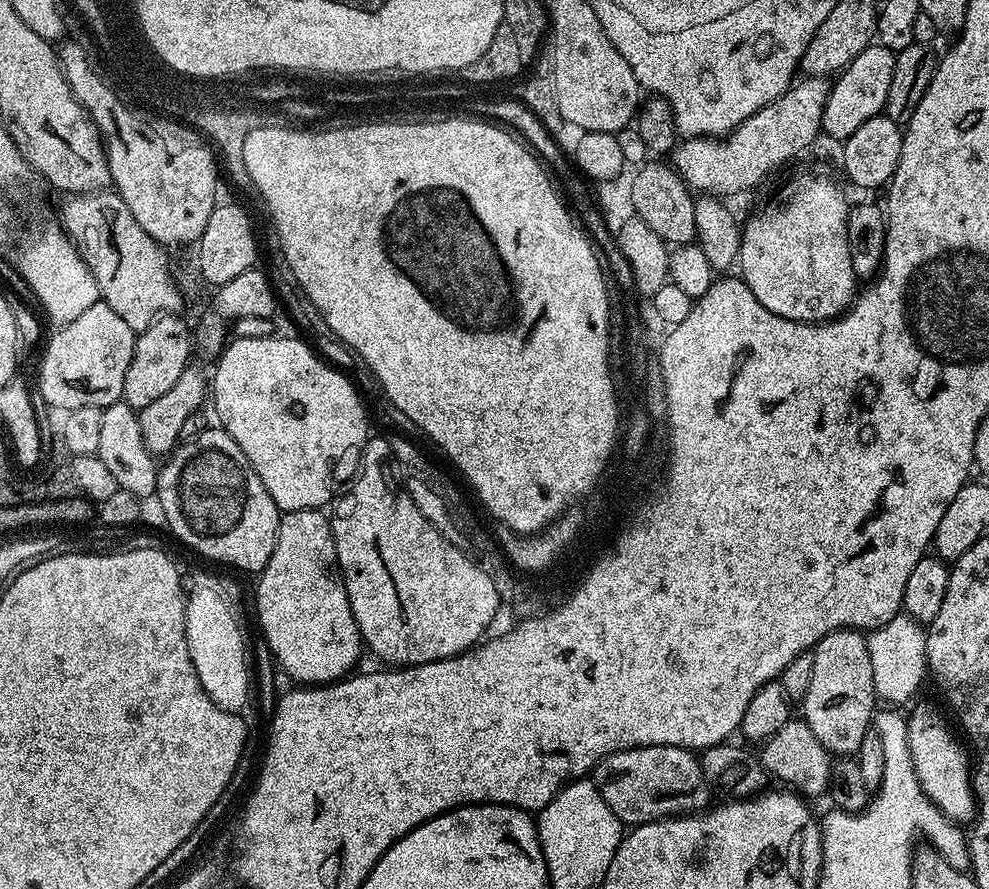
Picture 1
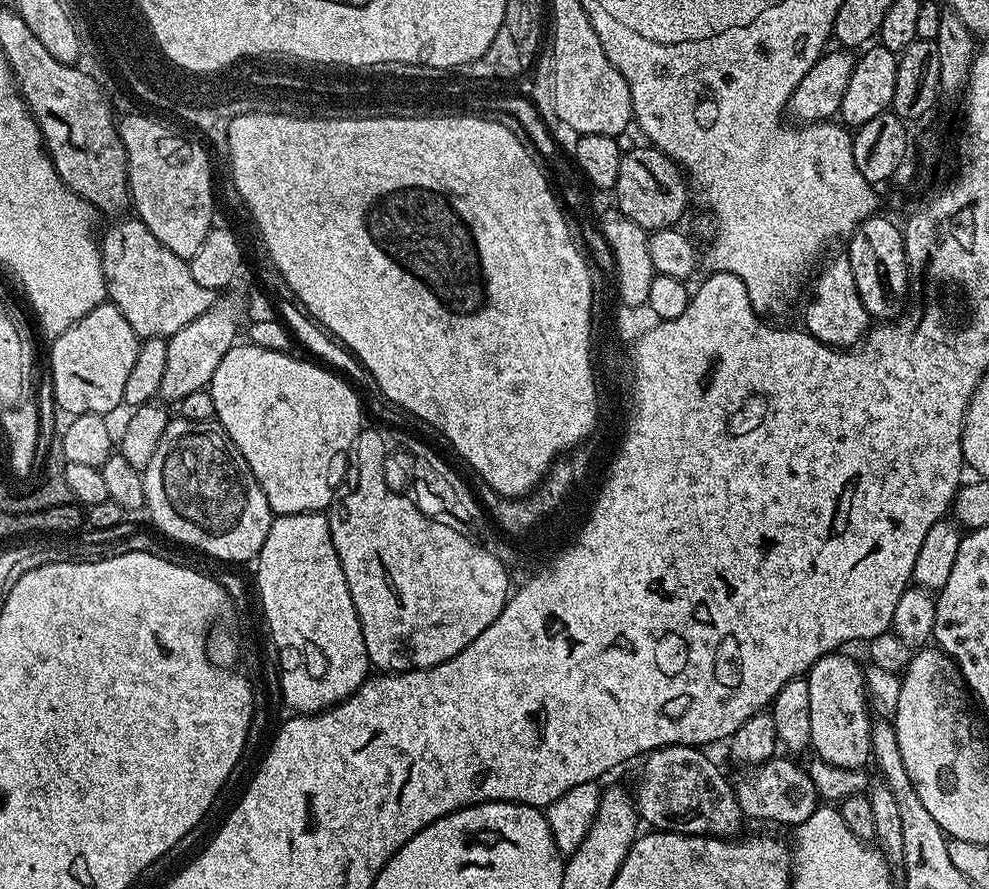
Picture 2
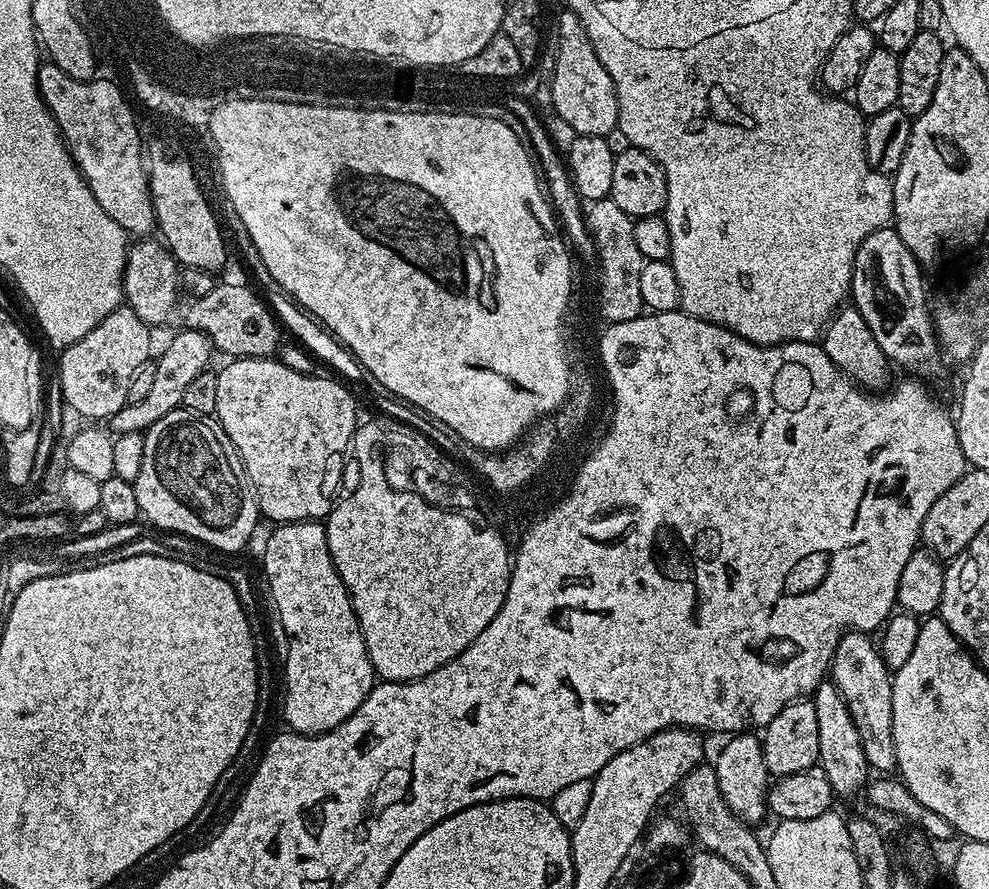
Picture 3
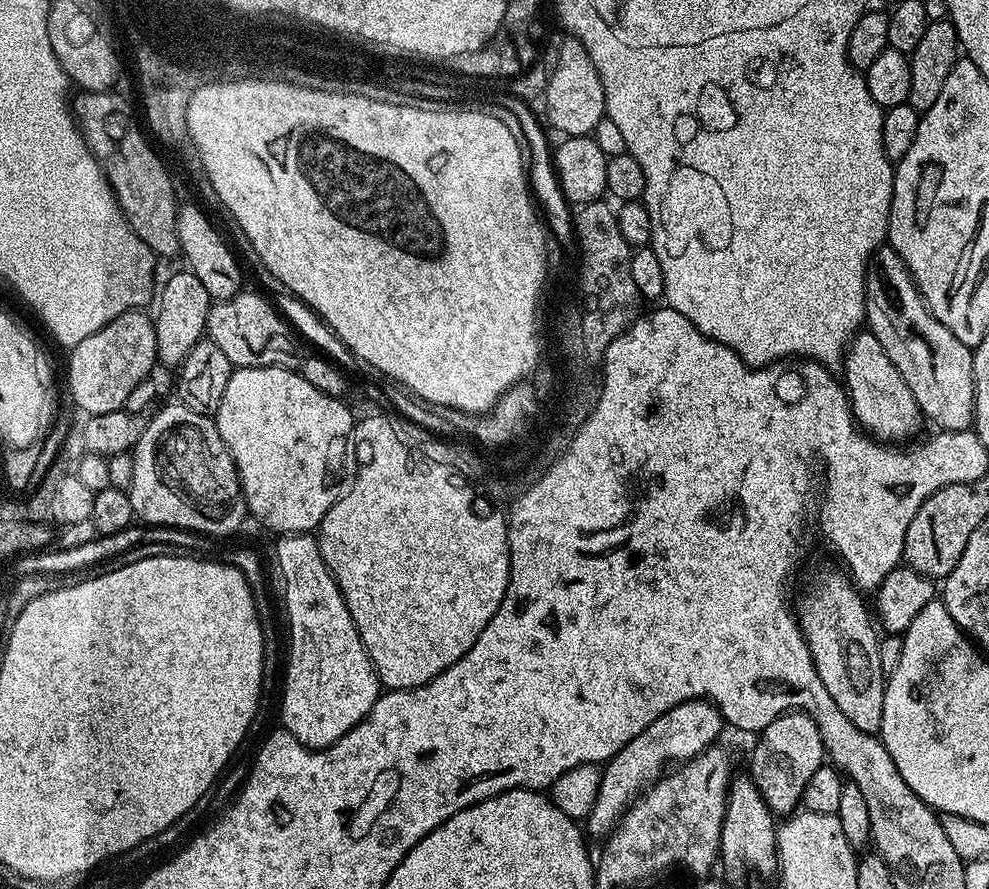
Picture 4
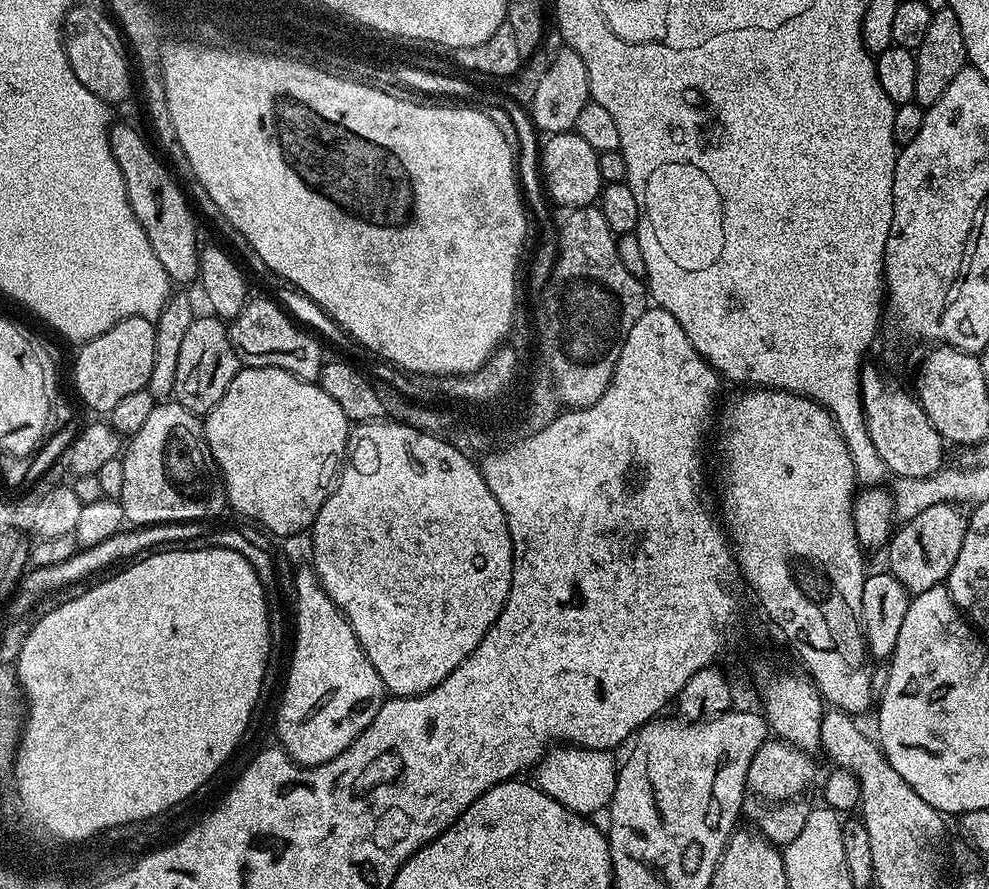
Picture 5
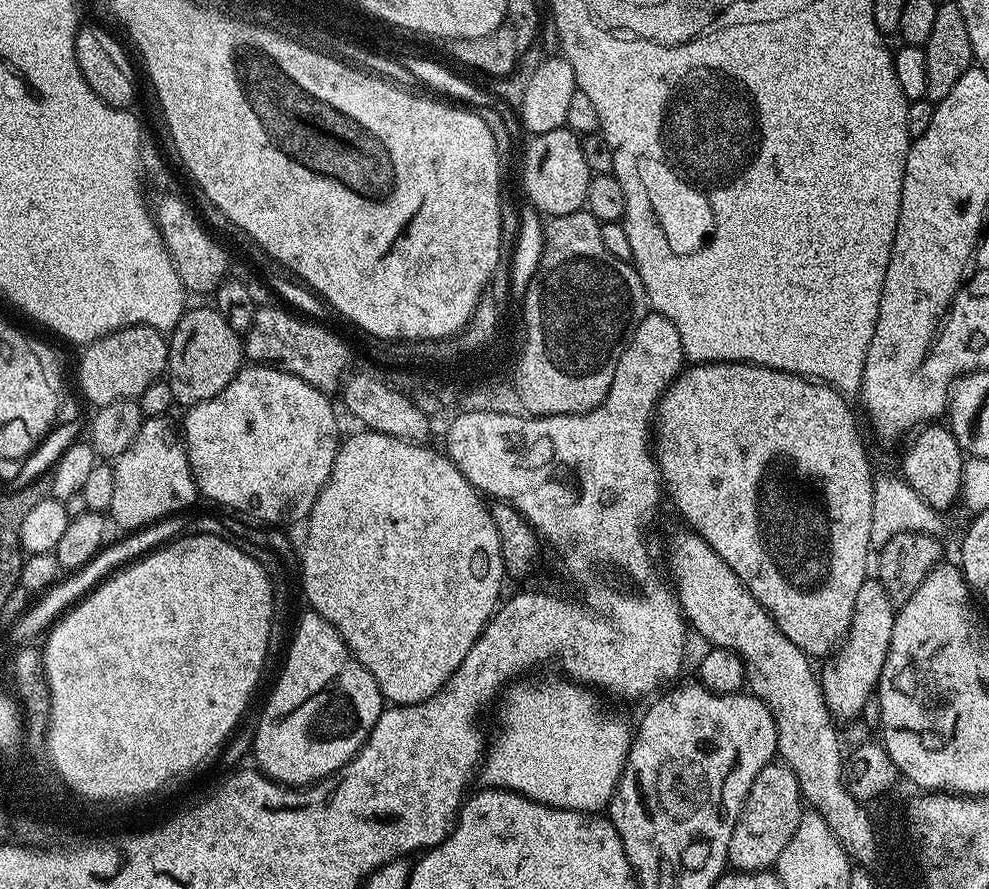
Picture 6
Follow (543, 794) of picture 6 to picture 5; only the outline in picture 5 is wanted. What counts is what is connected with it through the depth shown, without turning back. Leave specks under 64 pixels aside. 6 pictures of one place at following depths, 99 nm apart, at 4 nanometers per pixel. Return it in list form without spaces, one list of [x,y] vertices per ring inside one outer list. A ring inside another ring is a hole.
[[[556,746],[535,765],[534,783],[559,804],[567,804],[571,812],[581,814],[603,813],[612,800],[616,789],[618,760],[613,753],[598,748],[579,746]]]

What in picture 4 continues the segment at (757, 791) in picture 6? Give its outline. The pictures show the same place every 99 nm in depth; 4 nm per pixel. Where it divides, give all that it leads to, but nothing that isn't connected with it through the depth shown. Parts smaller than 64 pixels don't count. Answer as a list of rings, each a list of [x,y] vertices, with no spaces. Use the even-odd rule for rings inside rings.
[[[789,710],[783,716],[774,718],[774,722],[763,728],[755,740],[756,745],[752,748],[752,769],[750,769],[752,781],[758,786],[769,810],[777,817],[787,817],[801,807],[806,782],[810,782],[814,770],[818,770],[825,763],[826,753],[822,734],[816,723],[803,710]]]

